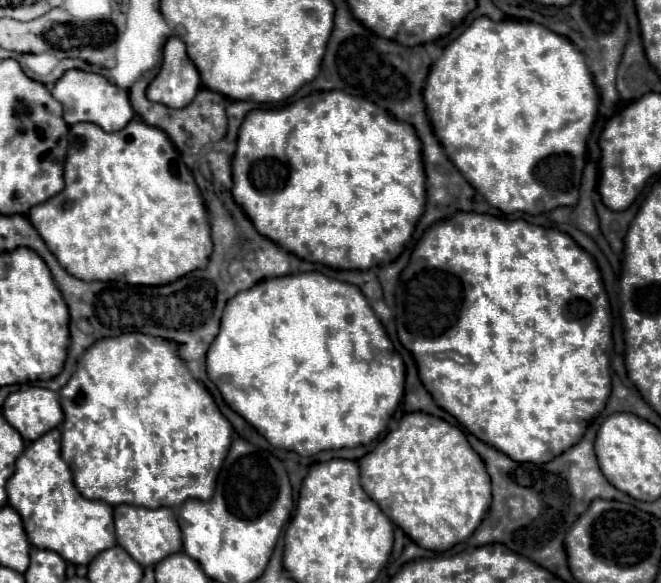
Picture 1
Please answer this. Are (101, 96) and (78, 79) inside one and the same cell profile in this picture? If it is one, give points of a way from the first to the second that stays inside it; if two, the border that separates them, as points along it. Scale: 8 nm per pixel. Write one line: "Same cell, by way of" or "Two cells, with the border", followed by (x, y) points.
Same cell, by way of (90, 88)

